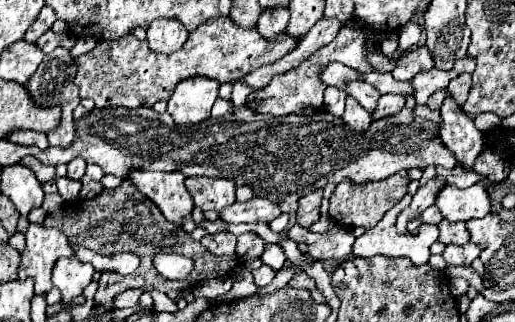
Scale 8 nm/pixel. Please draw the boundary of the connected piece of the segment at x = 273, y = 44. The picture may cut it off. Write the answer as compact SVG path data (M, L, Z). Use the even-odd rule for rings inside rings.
M230 16L212 18L204 26L198 26L186 40L186 44L172 54L156 54L148 48L148 42L140 42L136 36L128 34L118 40L104 40L92 52L76 58L78 74L74 84L80 88L80 98L90 98L98 108L124 106L124 108L142 108L154 106L158 100L168 100L174 92L174 86L184 78L210 76L220 82L234 82L250 74L252 70L272 64L292 52L298 44L298 38L288 38L284 32L280 38L266 40L260 38L256 28L240 28Z

